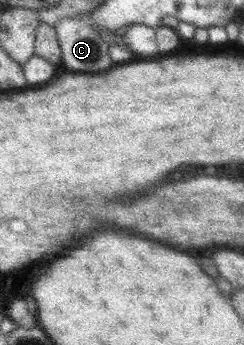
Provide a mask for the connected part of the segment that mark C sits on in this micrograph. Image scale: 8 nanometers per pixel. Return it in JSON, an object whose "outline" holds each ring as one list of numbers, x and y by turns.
{"outline":[[61,17,53,29,60,47,61,65,69,71,95,74,116,64,107,43,79,17]]}

